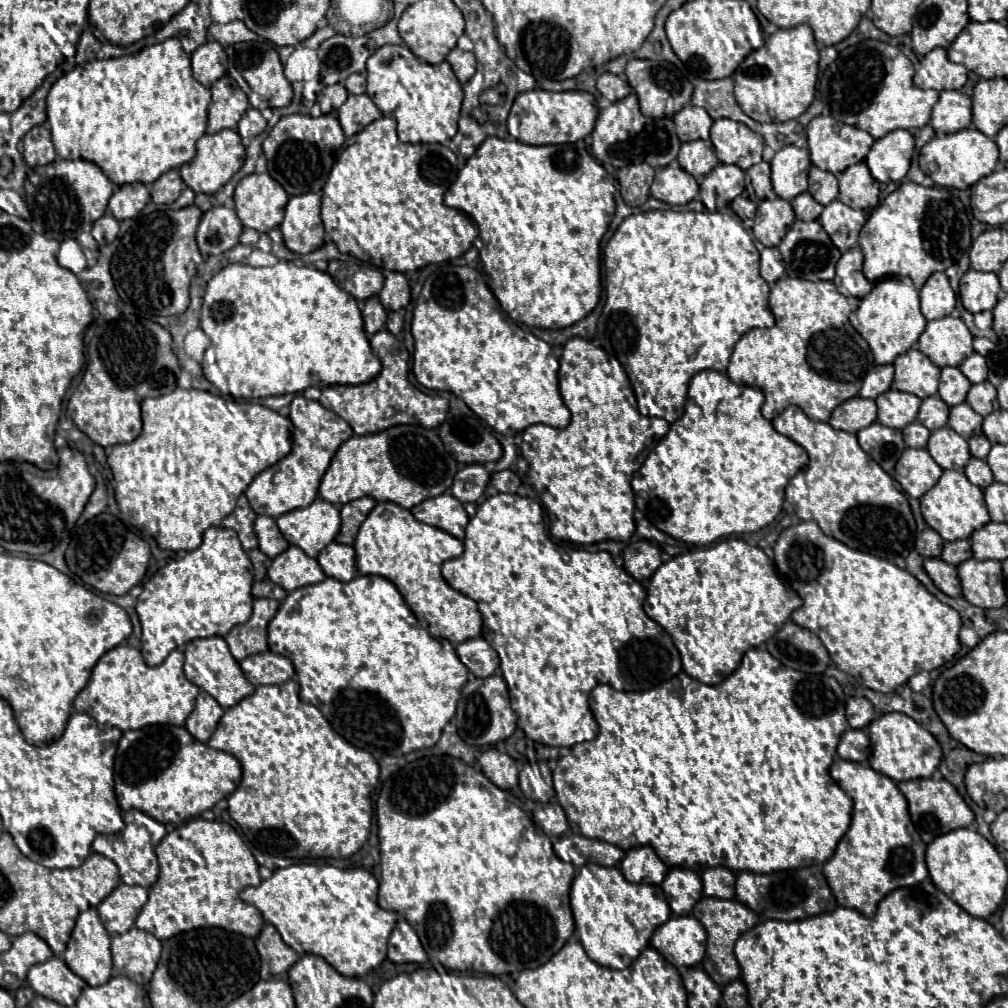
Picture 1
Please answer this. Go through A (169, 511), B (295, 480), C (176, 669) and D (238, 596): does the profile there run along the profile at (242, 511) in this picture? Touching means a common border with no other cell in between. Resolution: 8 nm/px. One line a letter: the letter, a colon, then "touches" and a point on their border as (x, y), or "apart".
A: touches (232, 511)
B: touches (250, 505)
C: apart
D: touches (237, 535)

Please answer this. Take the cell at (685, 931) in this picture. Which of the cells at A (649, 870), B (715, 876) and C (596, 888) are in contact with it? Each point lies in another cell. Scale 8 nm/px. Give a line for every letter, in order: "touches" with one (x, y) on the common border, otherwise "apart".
A: apart
B: apart
C: touches (656, 928)

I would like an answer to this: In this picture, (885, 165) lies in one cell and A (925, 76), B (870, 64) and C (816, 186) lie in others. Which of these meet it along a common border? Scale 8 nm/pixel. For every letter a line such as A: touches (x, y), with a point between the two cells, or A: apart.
A: apart
B: touches (894, 130)
C: apart

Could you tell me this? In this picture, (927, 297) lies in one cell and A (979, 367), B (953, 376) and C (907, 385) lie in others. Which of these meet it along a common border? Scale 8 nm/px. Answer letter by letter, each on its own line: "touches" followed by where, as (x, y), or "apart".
A: apart
B: apart
C: apart

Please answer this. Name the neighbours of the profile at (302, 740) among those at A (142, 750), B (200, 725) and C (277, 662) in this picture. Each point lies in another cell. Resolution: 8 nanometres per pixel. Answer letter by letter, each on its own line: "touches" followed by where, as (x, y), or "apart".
A: touches (236, 760)
B: touches (216, 726)
C: touches (276, 683)

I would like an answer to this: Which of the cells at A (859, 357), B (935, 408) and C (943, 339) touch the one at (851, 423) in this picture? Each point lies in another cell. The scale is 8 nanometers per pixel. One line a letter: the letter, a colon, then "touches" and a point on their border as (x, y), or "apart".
A: touches (840, 404)
B: apart
C: apart

